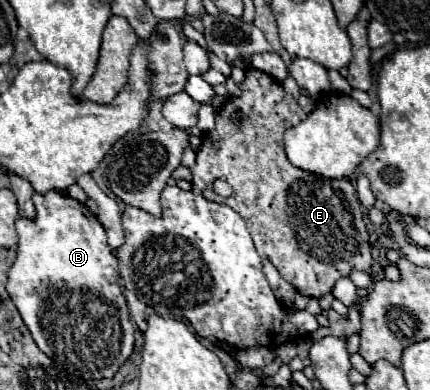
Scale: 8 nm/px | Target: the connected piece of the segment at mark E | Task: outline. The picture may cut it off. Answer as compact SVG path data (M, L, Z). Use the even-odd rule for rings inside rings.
M248 68L246 80L240 84L242 96L230 98L220 110L216 118L214 132L202 138L202 146L196 154L196 164L192 166L192 184L202 190L208 200L222 202L232 210L240 212L240 216L248 224L248 232L254 240L254 246L262 258L268 258L280 276L290 282L300 294L310 298L320 298L328 294L334 282L342 276L350 276L352 270L370 272L372 266L372 246L368 242L368 230L362 216L362 204L356 196L356 190L348 178L328 180L318 174L300 170L290 164L284 152L284 132L306 118L306 112L298 106L296 98L284 92L284 88L268 74ZM234 112L242 112L244 118L240 122L232 120ZM220 178L226 180L234 188L232 198L222 198L212 190L212 182Z

